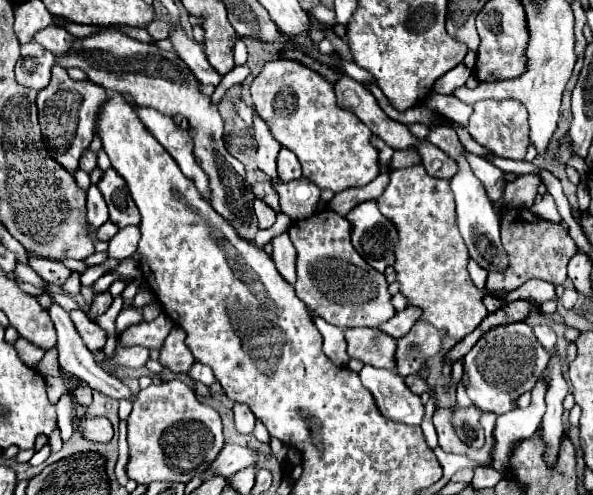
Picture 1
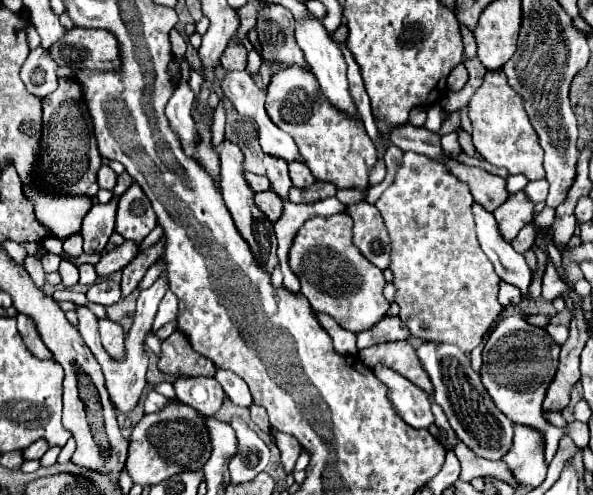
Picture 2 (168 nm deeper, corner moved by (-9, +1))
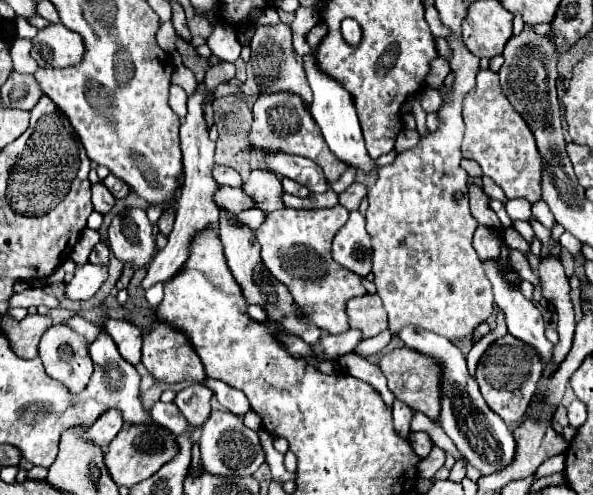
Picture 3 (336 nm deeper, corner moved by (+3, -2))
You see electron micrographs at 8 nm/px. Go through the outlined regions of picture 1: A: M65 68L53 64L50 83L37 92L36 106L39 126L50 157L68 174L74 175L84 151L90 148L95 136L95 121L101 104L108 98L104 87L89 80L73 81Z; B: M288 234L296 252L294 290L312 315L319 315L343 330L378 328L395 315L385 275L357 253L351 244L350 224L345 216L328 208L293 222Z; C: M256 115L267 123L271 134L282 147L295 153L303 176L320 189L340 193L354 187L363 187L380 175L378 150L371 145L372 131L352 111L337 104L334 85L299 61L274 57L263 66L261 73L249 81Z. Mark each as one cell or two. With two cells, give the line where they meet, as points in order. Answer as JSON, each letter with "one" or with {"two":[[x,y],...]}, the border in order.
{"A":"one","B":"one","C":"one"}

